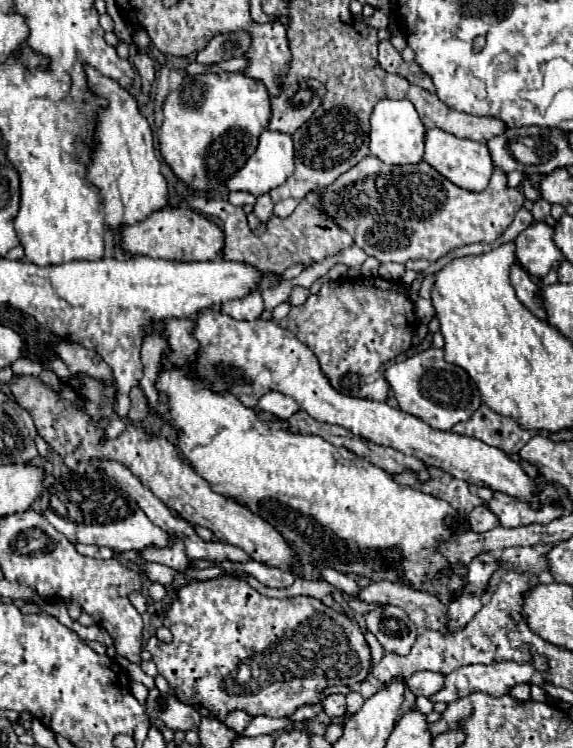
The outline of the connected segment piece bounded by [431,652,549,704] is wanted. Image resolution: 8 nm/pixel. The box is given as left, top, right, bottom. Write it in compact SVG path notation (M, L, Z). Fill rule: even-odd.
M533 654L529 662L513 662L513 660L505 660L505 662L497 662L497 664L489 664L489 666L483 666L483 664L477 664L477 666L465 666L465 668L459 668L457 672L451 672L447 676L447 682L445 682L445 688L441 692L437 692L437 696L431 696L433 702L453 702L453 700L459 700L459 698L465 698L473 692L485 692L489 696L505 696L511 692L513 686L517 684L527 684L531 682L531 674L533 672L547 672L549 670L549 658L543 656L543 654Z

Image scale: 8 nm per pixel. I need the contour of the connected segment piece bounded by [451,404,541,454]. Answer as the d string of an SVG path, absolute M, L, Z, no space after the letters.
M481 404L477 412L465 422L459 422L451 428L455 434L477 438L489 446L501 448L505 454L519 452L529 438L541 434L539 430L527 430L517 420L493 412L487 404Z

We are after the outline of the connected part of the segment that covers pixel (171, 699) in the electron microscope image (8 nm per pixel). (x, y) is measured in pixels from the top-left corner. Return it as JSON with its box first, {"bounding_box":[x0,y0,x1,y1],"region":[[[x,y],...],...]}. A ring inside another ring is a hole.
{"bounding_box":[145,688,201,730],"region":[[[157,688],[149,692],[145,708],[151,718],[163,720],[171,730],[197,730],[201,720],[201,714],[193,706],[183,704],[175,696],[165,696]]]}

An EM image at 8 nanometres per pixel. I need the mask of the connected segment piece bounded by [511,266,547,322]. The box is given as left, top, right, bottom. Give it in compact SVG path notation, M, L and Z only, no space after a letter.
M511 266L511 284L513 284L513 288L515 288L515 294L517 294L517 298L539 318L539 320L547 320L547 312L545 312L545 308L543 308L543 302L541 302L541 298L539 298L539 288L537 288L537 284L529 278L529 274L523 270L523 268L519 268L519 266Z

